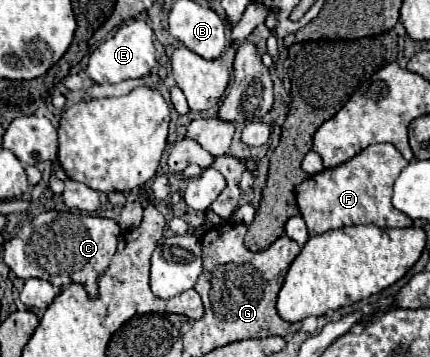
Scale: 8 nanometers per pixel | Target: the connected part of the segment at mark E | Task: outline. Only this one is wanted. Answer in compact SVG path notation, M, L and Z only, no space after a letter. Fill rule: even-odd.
M133 20L131 24L123 24L111 38L107 38L91 56L87 66L87 76L95 84L117 84L129 78L141 78L147 76L155 60L155 46L153 46L153 30L143 20Z

